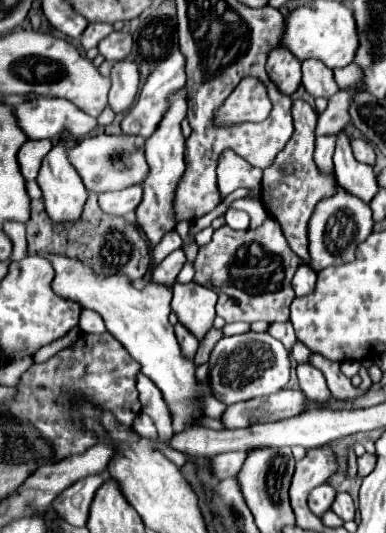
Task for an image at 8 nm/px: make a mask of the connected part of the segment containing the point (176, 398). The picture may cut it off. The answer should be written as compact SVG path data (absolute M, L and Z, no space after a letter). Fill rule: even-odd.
M39 252L39 256L49 260L55 270L55 278L51 282L53 292L65 300L73 300L81 304L83 308L91 308L99 312L105 320L107 330L141 364L141 372L147 378L151 378L155 386L163 392L163 398L173 416L173 432L181 432L185 424L191 424L193 418L199 418L203 414L195 400L205 392L205 388L199 386L195 380L195 364L181 356L173 326L169 324L169 314L171 314L169 302L173 296L169 284L155 284L153 280L149 280L145 288L135 288L127 276L97 274L83 260L61 256L61 254L49 254L49 252Z

